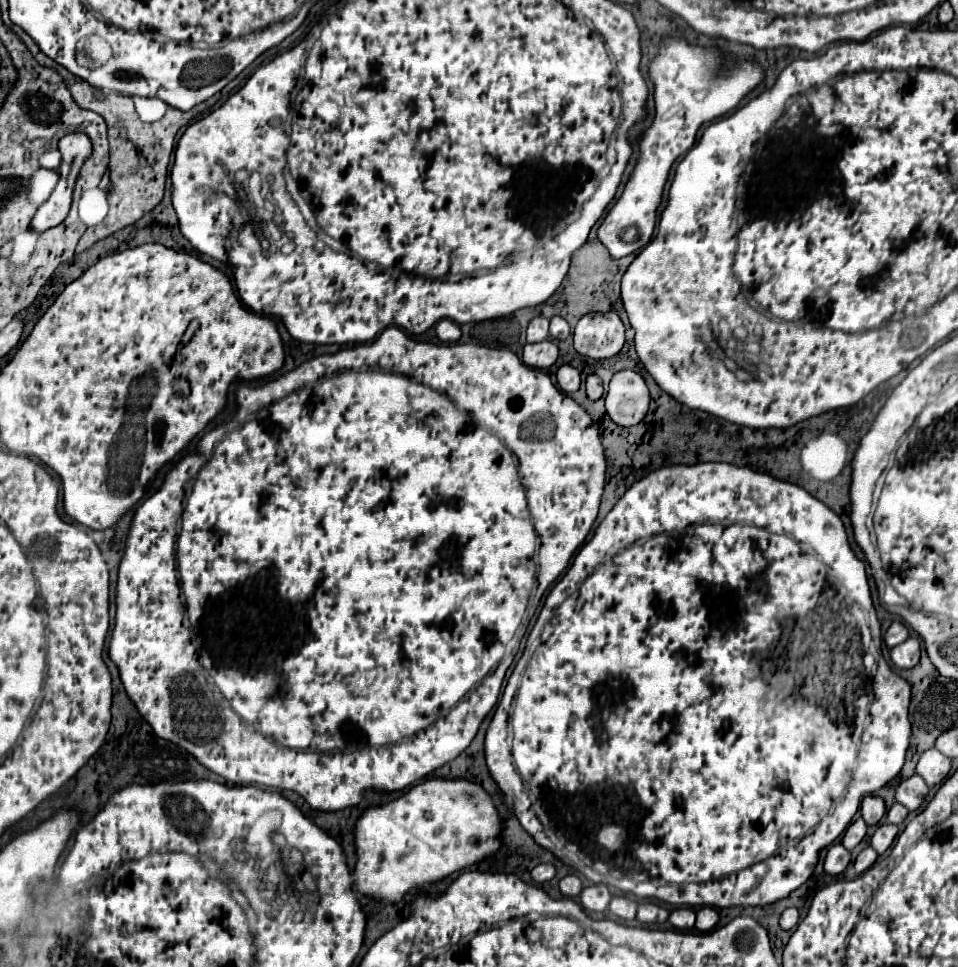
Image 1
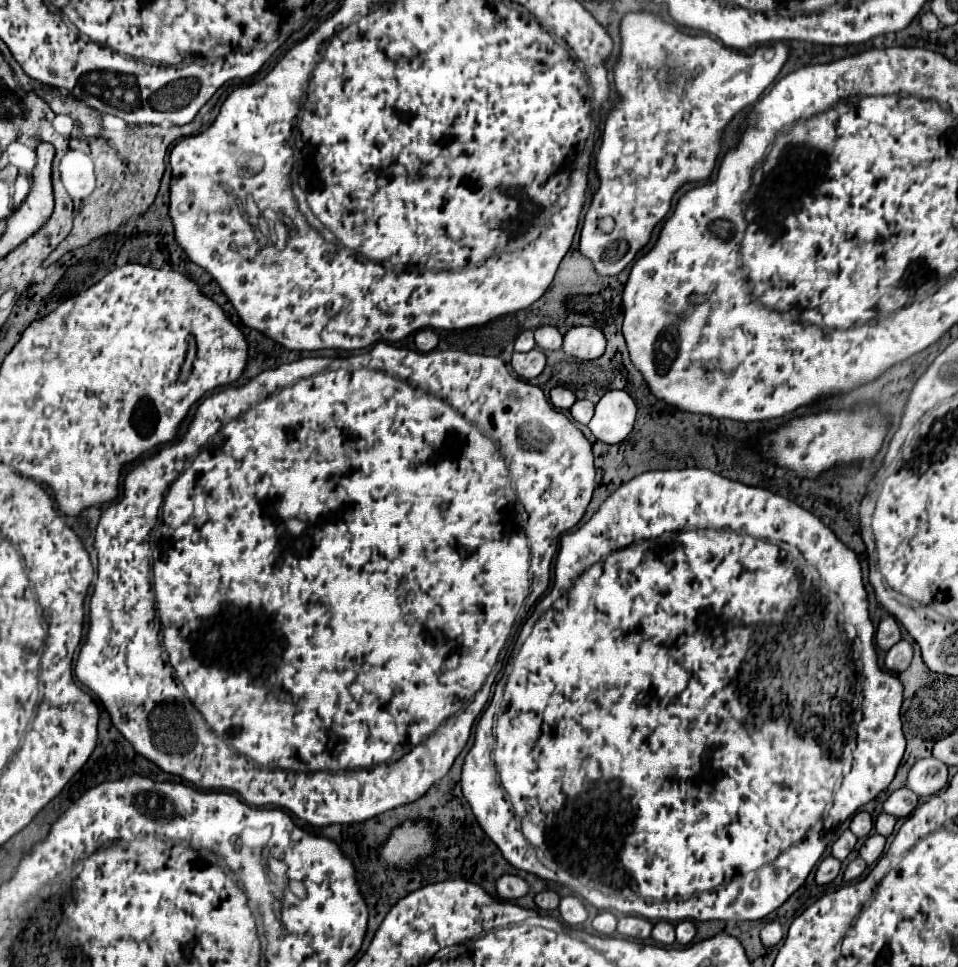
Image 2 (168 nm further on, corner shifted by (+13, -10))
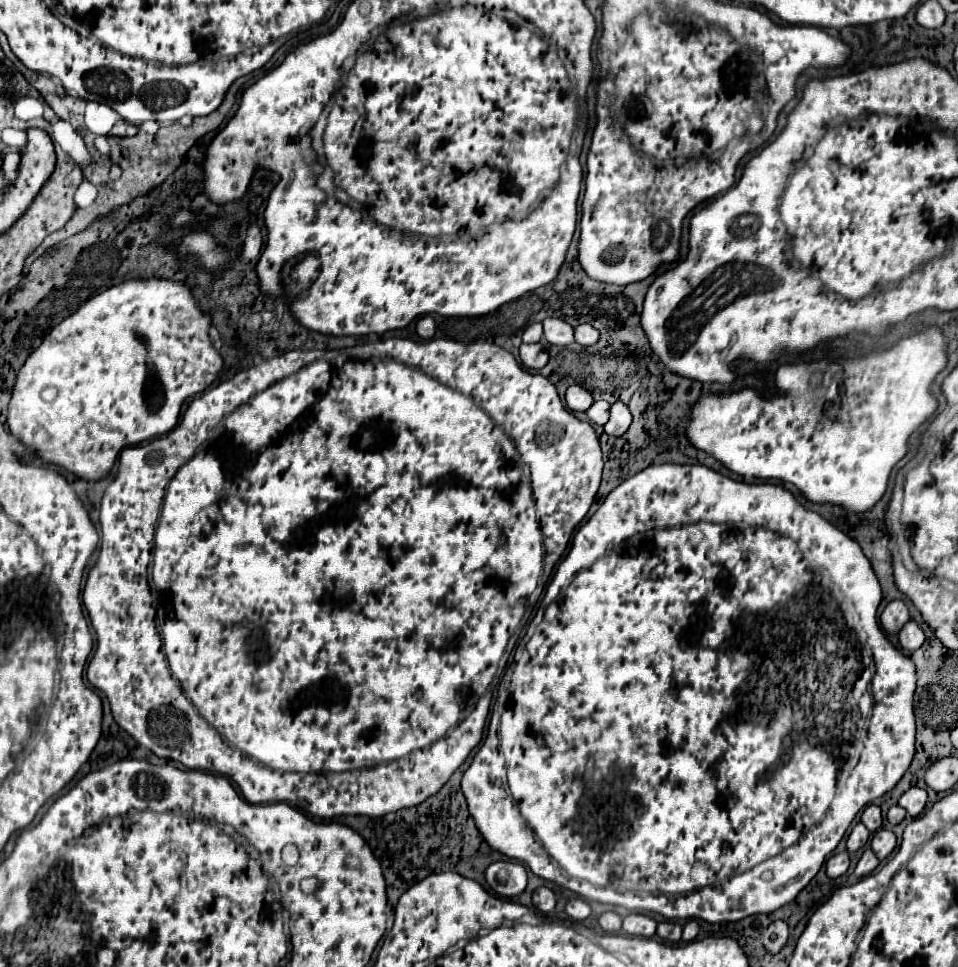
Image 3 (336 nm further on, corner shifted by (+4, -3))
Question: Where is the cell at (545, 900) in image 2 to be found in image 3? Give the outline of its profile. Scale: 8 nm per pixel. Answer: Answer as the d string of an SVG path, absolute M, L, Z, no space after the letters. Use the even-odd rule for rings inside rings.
M540 887L540 889L536 889L536 891L532 893L532 903L534 903L534 907L536 907L540 913L548 913L548 911L554 909L556 897L554 897L554 893L552 893L548 887Z

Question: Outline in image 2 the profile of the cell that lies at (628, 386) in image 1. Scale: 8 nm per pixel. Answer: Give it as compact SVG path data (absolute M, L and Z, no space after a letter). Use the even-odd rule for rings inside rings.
M609 390L595 406L595 416L587 424L589 430L607 444L623 442L635 424L637 404L625 390Z

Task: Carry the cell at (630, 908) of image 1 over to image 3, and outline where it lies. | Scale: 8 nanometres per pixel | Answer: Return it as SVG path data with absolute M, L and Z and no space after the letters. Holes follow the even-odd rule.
M608 911L608 913L600 915L598 923L600 923L600 927L602 927L606 933L618 933L620 927L622 927L622 917L620 917L618 913L614 913L614 911Z

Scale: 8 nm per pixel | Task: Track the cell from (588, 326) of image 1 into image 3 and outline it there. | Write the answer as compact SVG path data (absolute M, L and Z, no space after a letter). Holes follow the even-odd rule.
M582 323L582 325L578 325L578 327L574 329L574 339L576 339L576 343L580 343L582 347L588 347L588 345L594 345L594 343L600 339L600 333L598 333L592 325Z

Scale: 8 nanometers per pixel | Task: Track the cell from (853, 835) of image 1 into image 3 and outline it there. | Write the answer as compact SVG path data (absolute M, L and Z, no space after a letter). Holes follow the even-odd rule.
M858 823L858 825L852 829L852 833L848 835L848 841L846 841L848 851L852 853L852 851L858 851L860 847L864 847L864 843L868 841L868 837L870 837L870 831L868 831L862 823Z

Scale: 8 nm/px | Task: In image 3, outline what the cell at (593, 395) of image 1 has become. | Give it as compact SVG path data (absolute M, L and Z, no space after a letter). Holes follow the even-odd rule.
M594 401L594 405L586 411L588 419L596 425L606 425L608 417L610 417L610 403L606 401Z

